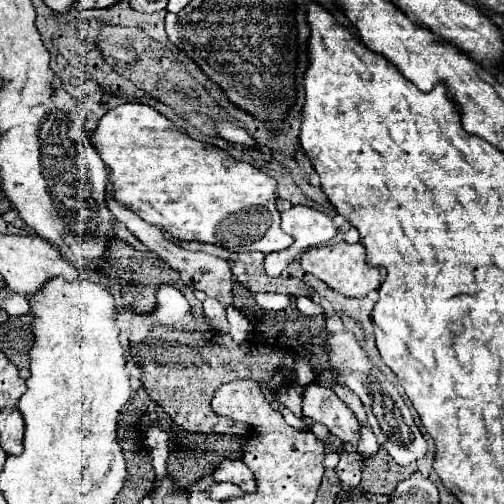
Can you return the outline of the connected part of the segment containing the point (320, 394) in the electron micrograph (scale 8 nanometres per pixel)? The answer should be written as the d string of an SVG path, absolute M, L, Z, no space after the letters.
M308 384L302 394L304 416L322 422L332 434L334 432L358 432L358 420L352 410L326 386Z

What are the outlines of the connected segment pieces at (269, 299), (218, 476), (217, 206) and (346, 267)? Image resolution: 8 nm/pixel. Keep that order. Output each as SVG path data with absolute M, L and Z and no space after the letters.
M252 294L256 304L264 310L284 310L288 306L286 294Z
M222 460L212 472L214 482L230 482L240 486L244 492L254 490L254 474L244 466L242 460Z
M122 104L122 106L116 106L114 110L110 110L108 114L104 114L96 126L96 130L90 134L92 138L92 144L94 148L98 150L100 158L106 162L106 166L110 168L110 182L112 182L112 194L114 198L134 210L142 220L146 220L148 224L154 224L154 226L160 226L162 230L166 230L172 238L176 240L198 240L198 242L210 242L210 244L218 244L230 252L262 252L262 254L270 254L270 252L278 252L278 250L284 250L292 244L292 236L284 234L282 228L280 228L280 212L276 210L276 180L270 178L268 174L264 174L262 170L246 164L246 162L236 162L226 150L220 150L216 146L210 146L210 144L204 144L204 142L198 142L198 140L192 140L190 136L182 134L178 128L172 126L172 122L158 114L152 106L144 106L144 104Z
M338 242L332 246L318 246L318 248L310 248L302 258L300 258L300 266L304 268L304 272L320 278L322 282L326 282L332 290L350 296L350 298L362 298L372 290L378 290L382 284L382 272L380 268L368 266L366 264L366 248L358 242L358 244L348 244L348 242Z

